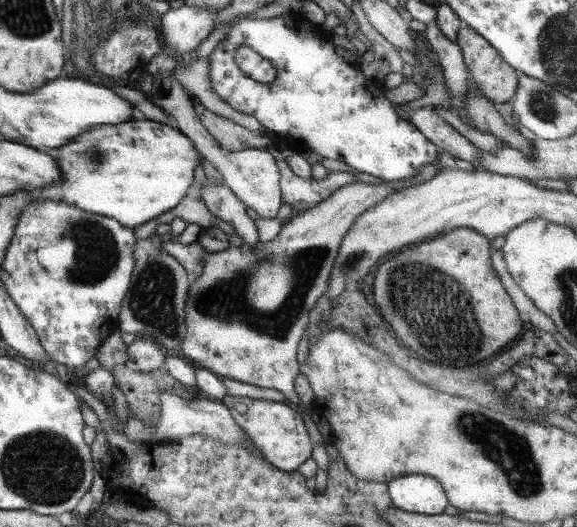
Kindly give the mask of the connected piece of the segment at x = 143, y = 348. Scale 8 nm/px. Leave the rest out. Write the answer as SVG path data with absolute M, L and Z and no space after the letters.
M137 339L128 348L129 359L124 362L126 368L132 369L134 372L157 372L163 368L166 352L156 343Z

